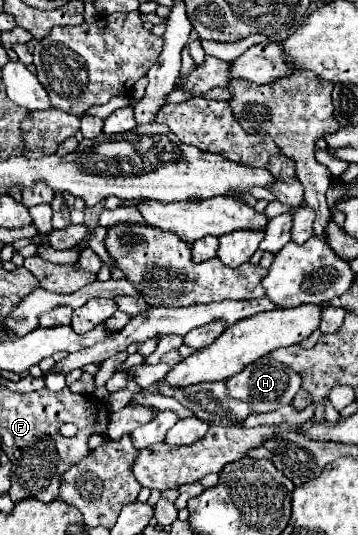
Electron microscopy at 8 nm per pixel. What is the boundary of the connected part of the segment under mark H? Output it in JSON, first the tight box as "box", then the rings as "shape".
{"box":[225,357,301,413],"shape":[[[261,357],[259,361],[247,365],[241,373],[229,377],[225,381],[225,387],[227,387],[227,395],[231,399],[253,401],[253,413],[267,413],[267,411],[275,411],[275,409],[291,403],[291,399],[295,397],[295,393],[301,387],[301,377],[295,371],[291,371],[289,367],[283,367],[281,363],[277,363],[275,359]]]}

